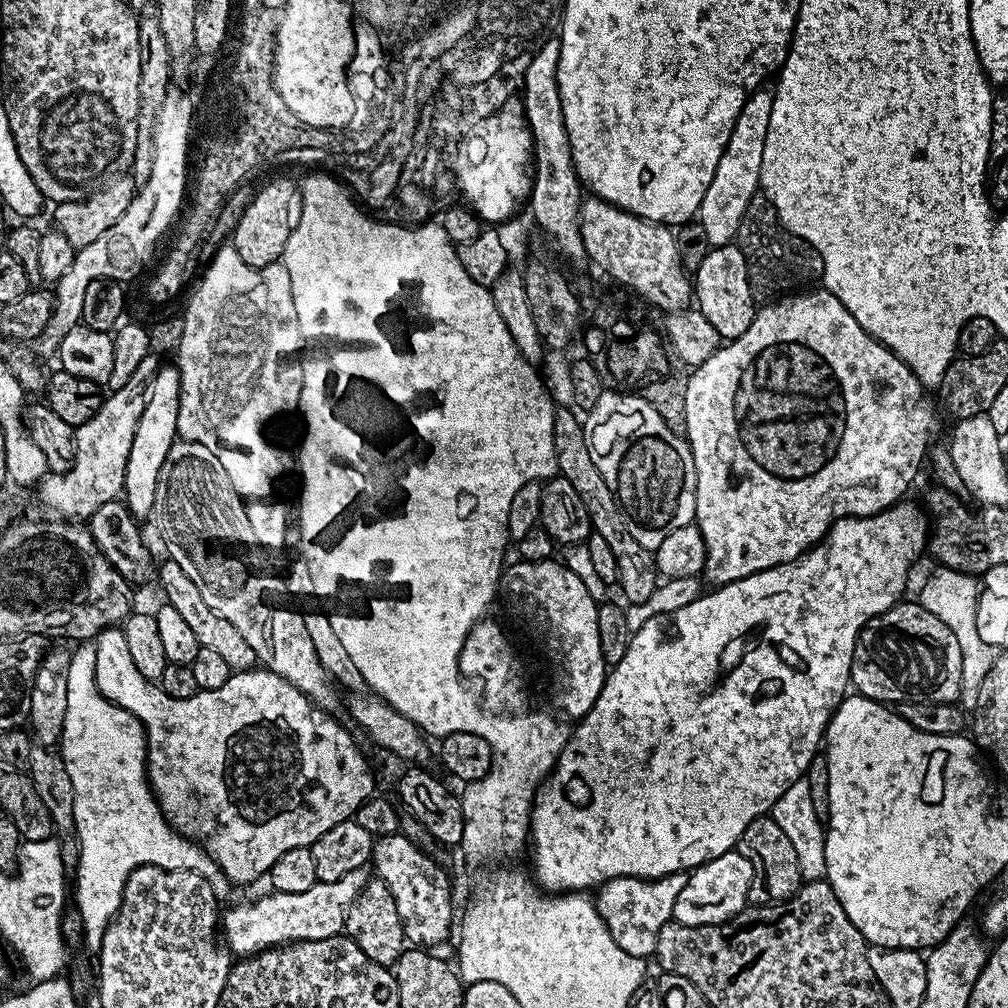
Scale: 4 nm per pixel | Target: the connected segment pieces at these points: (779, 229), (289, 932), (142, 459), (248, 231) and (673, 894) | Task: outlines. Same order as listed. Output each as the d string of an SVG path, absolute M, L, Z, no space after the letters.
M758 194L746 206L746 214L742 214L742 226L738 226L738 234L735 243L742 250L746 258L746 270L750 278L750 290L752 298L757 302L771 302L777 298L783 298L789 294L799 293L821 279L824 274L824 259L818 254L816 245L806 242L798 234L794 234L791 228L787 228L778 218L778 210L766 199L763 194Z
M367 867L358 870L350 870L346 878L338 878L338 882L317 882L310 886L310 890L302 890L302 894L282 894L275 890L269 891L269 896L256 900L253 904L240 904L232 908L222 916L222 936L226 941L229 953L237 957L247 958L263 952L269 948L278 948L285 944L298 944L303 940L321 940L331 936L339 936L345 931L344 923L348 917L348 907L353 904L360 893L364 891L370 879L370 872Z
M161 363L148 388L148 401L138 420L138 430L134 432L134 446L130 448L130 458L126 462L123 499L132 515L142 518L156 507L156 491L166 454L178 439L178 410L180 409L180 369L175 363Z
M272 180L248 205L236 224L236 233L230 240L231 247L238 250L242 262L246 266L261 268L277 263L286 250L286 242L290 242L290 234L294 226L302 218L302 194L300 185L292 180Z
M675 872L658 880L638 880L633 876L623 876L600 885L594 896L596 910L602 922L606 922L614 942L622 946L625 956L655 957L658 934L662 926L672 920L674 902L678 902L678 894L682 894L682 886L686 886L687 881L685 873Z

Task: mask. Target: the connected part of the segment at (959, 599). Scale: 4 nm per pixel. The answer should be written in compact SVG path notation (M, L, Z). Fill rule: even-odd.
M943 566L935 570L937 572L921 586L918 602L926 610L930 610L930 614L942 618L942 622L946 622L950 630L954 630L954 638L958 638L958 646L962 646L964 685L960 688L959 703L965 709L975 710L978 706L978 690L982 690L982 682L986 679L986 674L990 674L998 655L998 649L982 642L982 634L978 634L976 601L980 598L981 585L977 577L970 572L959 572Z

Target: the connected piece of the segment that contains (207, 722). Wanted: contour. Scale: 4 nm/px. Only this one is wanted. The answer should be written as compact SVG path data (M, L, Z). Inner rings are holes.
M123 627L107 628L103 634L95 637L96 646L96 689L111 704L124 708L134 718L140 720L148 737L148 782L156 800L160 804L166 822L175 832L188 840L195 840L205 852L215 860L216 865L224 872L224 877L233 885L252 884L259 876L267 877L272 870L272 861L282 858L286 850L311 848L326 830L334 830L336 823L355 817L357 810L377 791L376 780L372 777L372 768L366 757L360 753L356 740L335 719L335 715L326 713L317 704L312 703L302 690L295 688L286 678L268 671L263 666L256 666L251 671L237 671L218 690L201 690L194 698L170 698L155 680L142 678L138 666L130 658Z

